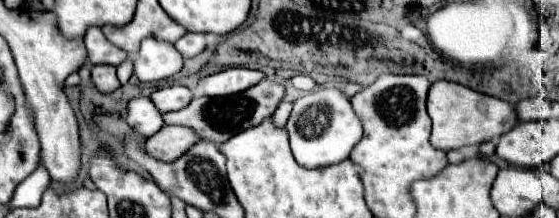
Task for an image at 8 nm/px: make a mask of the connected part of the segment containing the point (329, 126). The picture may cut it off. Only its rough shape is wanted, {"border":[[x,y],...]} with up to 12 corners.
{"border":[[341,89],[293,103],[285,129],[307,169],[341,163],[363,125]]}

